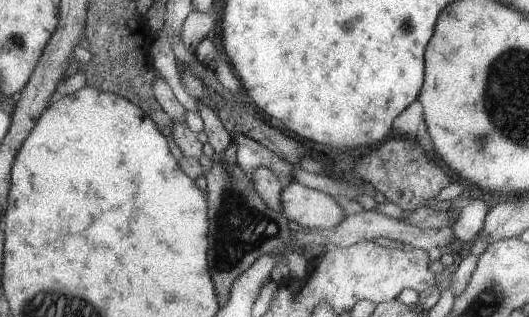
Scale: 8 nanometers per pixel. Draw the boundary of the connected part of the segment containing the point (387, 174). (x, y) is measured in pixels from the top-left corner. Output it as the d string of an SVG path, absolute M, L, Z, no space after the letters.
M395 136L385 139L379 148L359 158L355 172L367 180L367 184L371 182L370 185L381 192L387 202L392 202L405 211L425 205L427 200L437 196L451 182L451 178L421 150L413 137Z

